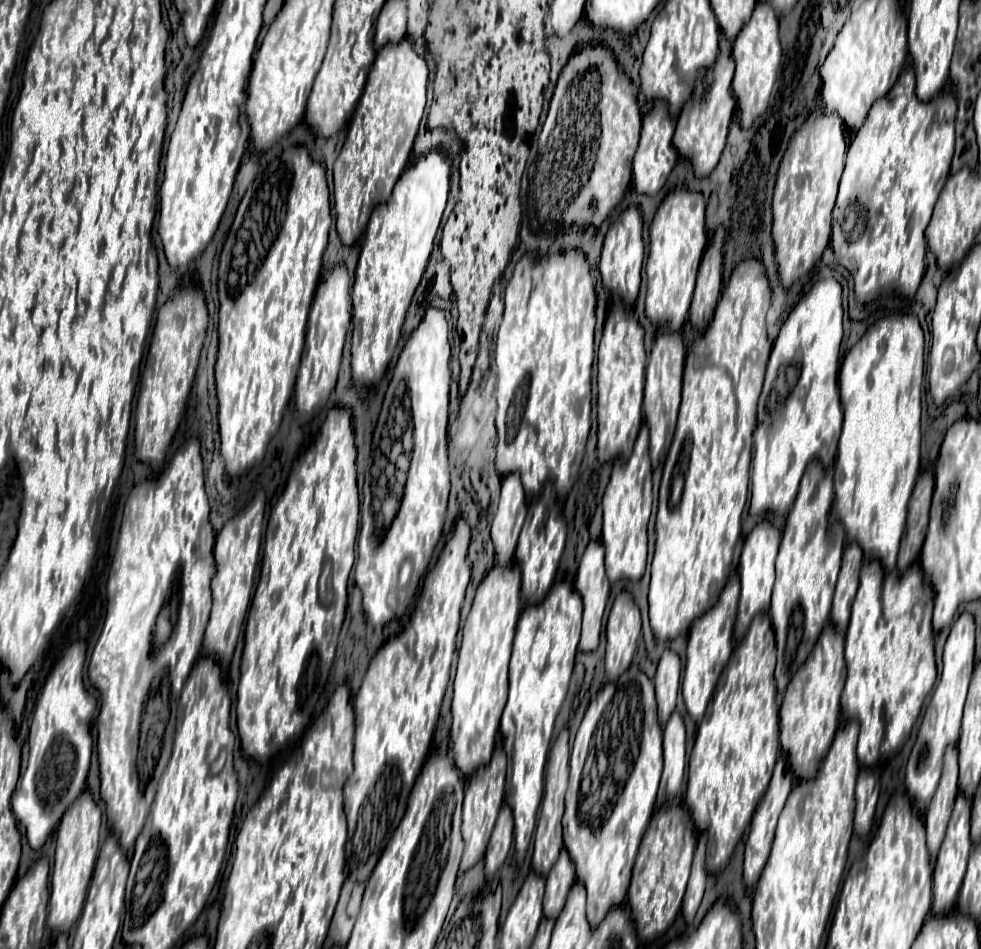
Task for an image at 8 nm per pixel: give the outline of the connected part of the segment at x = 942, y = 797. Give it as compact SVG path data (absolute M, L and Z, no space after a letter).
M950 747L946 751L944 773L942 773L940 785L926 813L926 839L928 839L932 861L936 861L938 857L938 849L946 835L946 827L950 821L950 811L954 807L956 795L958 795L958 751Z

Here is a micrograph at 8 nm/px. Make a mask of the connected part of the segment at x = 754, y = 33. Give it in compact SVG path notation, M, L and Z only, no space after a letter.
M758 3L752 19L742 27L734 41L732 59L736 63L736 73L732 81L732 91L738 103L740 125L750 129L754 121L768 109L773 87L778 79L782 47L779 39L779 20L768 3Z

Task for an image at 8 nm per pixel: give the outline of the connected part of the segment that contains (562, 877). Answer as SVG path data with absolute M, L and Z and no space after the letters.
M566 851L560 853L560 859L552 867L546 877L546 893L544 893L544 917L558 919L562 907L566 903L566 895L574 885L574 865Z

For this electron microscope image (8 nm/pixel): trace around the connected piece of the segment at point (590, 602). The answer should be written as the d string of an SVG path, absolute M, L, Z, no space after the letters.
M592 541L586 547L574 585L584 603L580 651L592 653L600 645L602 617L610 595L610 581L604 571L604 547L600 541Z

